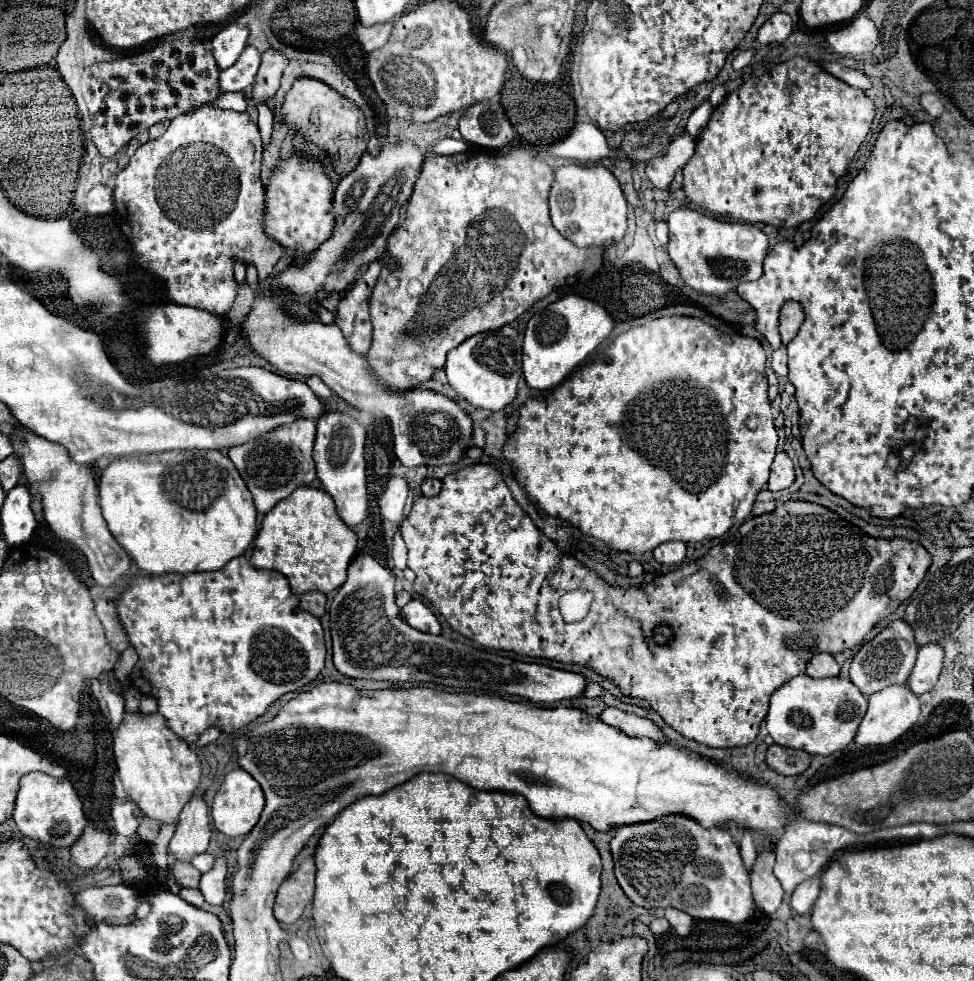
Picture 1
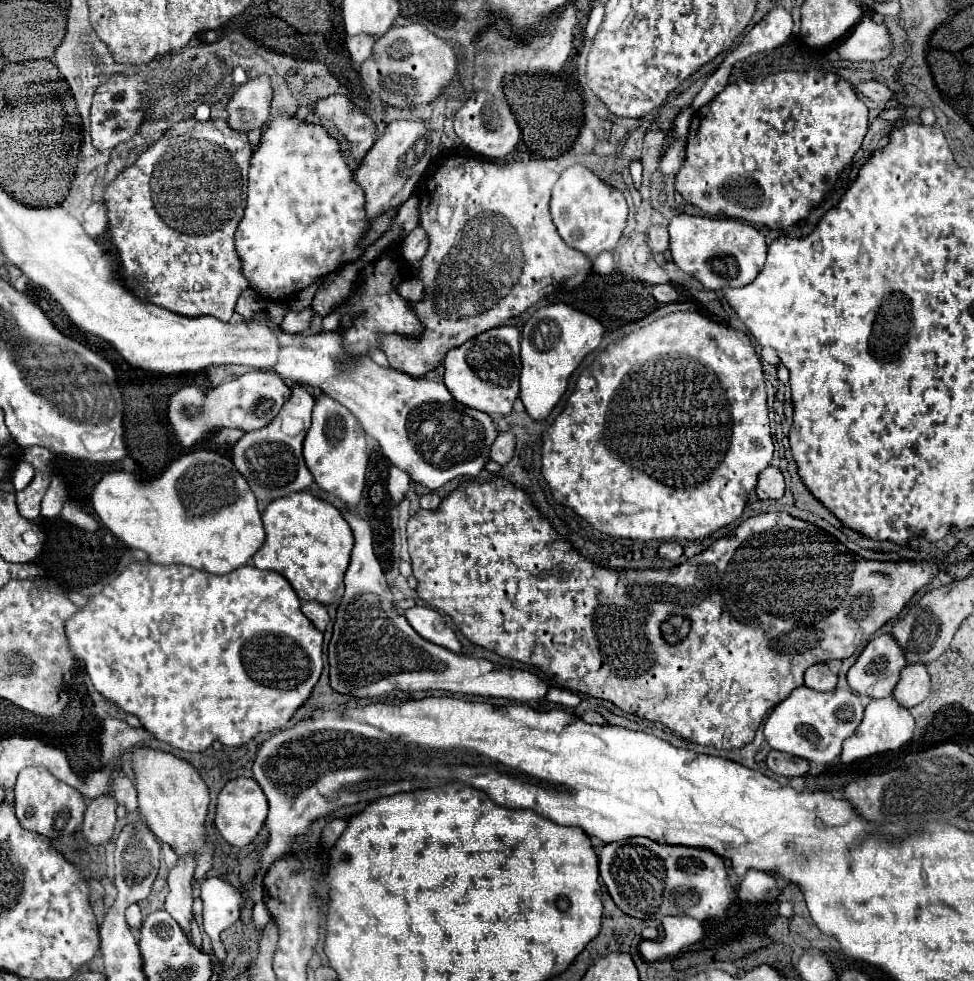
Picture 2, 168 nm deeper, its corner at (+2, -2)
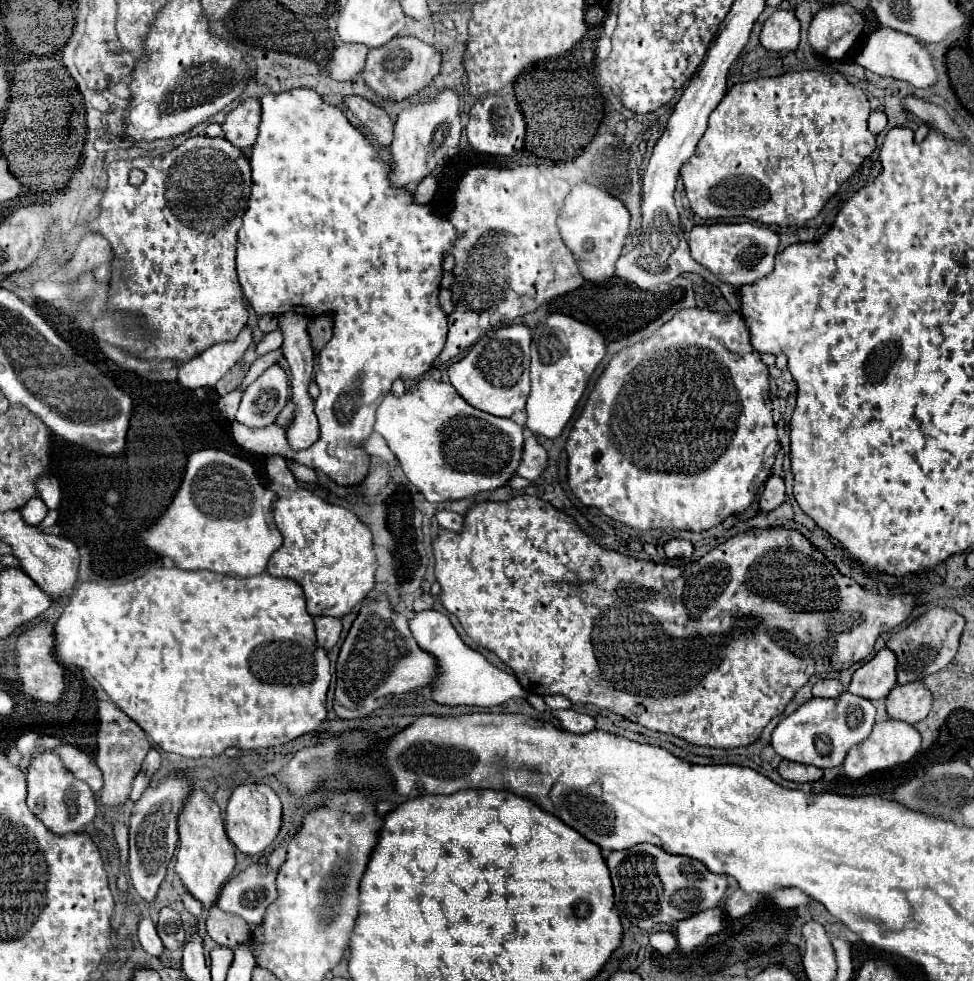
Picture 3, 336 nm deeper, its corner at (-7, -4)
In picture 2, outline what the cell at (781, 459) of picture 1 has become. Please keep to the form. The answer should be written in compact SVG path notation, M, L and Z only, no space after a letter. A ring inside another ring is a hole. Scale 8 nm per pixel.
M767 467L759 475L757 497L759 499L781 499L785 493L785 477L779 467Z

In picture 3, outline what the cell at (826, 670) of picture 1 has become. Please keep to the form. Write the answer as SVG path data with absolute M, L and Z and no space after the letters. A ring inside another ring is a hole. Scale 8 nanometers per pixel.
M818 679L812 687L812 695L814 697L838 697L842 693L842 683L838 679Z

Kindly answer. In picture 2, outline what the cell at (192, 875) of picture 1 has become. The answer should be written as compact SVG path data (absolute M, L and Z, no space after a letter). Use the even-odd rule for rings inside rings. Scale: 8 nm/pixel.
M135 747L131 751L131 767L139 797L139 813L147 821L149 829L155 831L161 841L171 845L177 855L195 853L197 869L193 878L195 881L204 879L213 857L213 845L207 841L203 829L209 807L209 791L205 781L189 761L151 747Z

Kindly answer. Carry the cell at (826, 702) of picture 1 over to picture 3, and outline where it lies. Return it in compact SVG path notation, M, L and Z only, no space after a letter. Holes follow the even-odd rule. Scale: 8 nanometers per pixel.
M848 691L836 699L810 699L776 725L772 733L772 747L782 759L794 763L814 765L820 769L838 767L844 763L848 749L862 743L872 733L874 717L874 705Z

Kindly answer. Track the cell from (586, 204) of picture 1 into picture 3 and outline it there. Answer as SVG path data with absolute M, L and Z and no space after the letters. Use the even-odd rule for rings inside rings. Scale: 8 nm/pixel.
M578 183L570 191L560 211L558 227L564 245L572 251L578 271L586 281L598 283L614 275L614 263L620 257L620 251L628 237L628 223L630 213L624 203L606 193L604 189L590 183Z

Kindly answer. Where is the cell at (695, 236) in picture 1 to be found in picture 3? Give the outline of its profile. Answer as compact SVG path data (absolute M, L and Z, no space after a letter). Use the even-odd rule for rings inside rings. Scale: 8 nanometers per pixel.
M716 223L716 225L698 225L690 231L690 255L710 269L718 279L742 287L766 277L774 269L774 255L778 253L780 237L774 229L754 225L754 223Z

